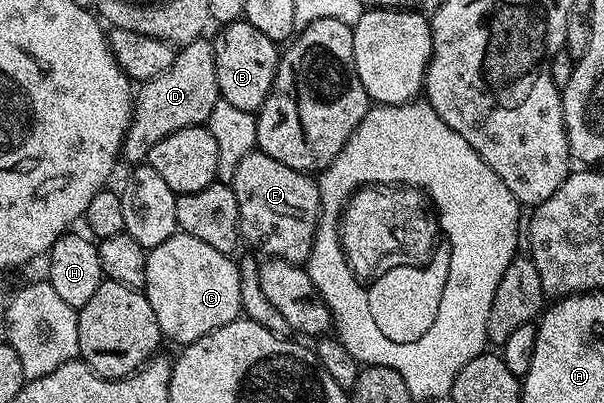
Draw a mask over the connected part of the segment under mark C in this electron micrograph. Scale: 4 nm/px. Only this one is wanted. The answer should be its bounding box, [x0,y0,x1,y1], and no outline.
[144,231,242,346]

